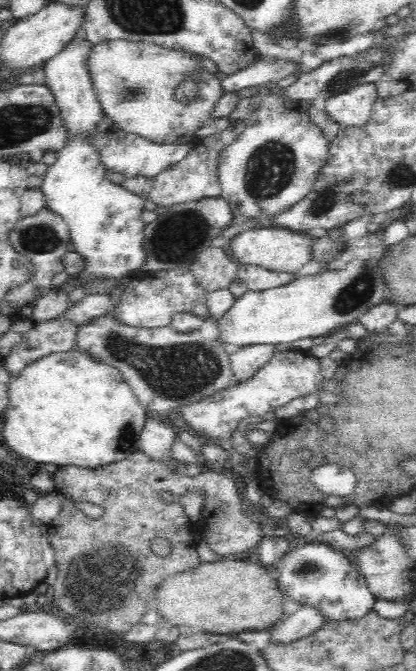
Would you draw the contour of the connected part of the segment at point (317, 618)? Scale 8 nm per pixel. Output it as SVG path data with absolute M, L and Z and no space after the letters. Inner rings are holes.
M302 606L291 616L284 616L282 620L282 627L270 634L272 645L295 644L307 637L314 636L326 624L322 613L309 606Z

